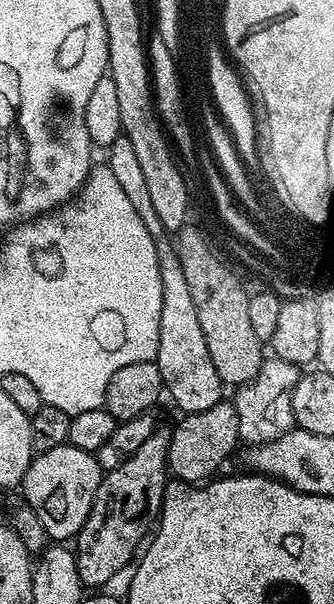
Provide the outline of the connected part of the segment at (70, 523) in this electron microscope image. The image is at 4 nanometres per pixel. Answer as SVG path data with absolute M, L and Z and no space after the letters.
M63 443L55 449L38 453L32 459L21 485L22 499L36 512L52 541L67 542L78 536L81 526L85 526L85 518L89 518L89 510L104 475L94 454Z

